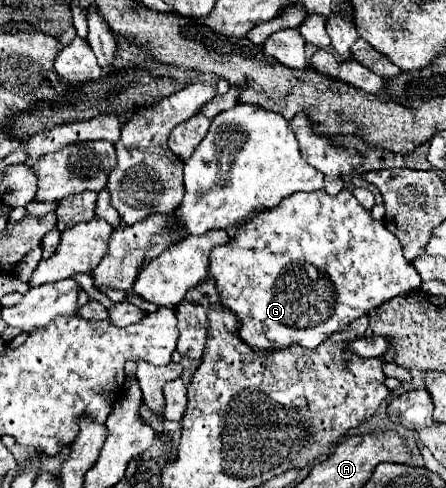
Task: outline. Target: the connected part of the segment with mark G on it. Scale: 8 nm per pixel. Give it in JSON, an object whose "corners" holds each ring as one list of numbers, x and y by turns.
{"corners":[[342,188,336,196,330,196,324,190,318,190,318,192,296,192,296,194,288,196,286,200,282,200,282,204,278,204,278,206,266,210,266,212,256,214,250,222,244,222,238,228,236,236,228,244,216,246,212,250,212,254,210,254,210,276,216,282,216,288,218,288,218,294,220,294,222,304,226,308,230,308,242,320,240,338,250,348,254,348,254,350,278,350,278,348,286,348,290,344,302,344,304,348,316,348,332,332,338,332,338,330,348,328,350,322,354,322,356,318,372,312,374,308,378,308,378,304,382,304,382,302,386,302,386,300,390,300,394,296,420,290,420,284,422,284,422,278,420,278,418,270,402,256,402,244,400,244,400,240,394,234,390,234,390,230,382,222,376,222,372,218,370,210,366,210,352,196,352,192,348,188]]}

